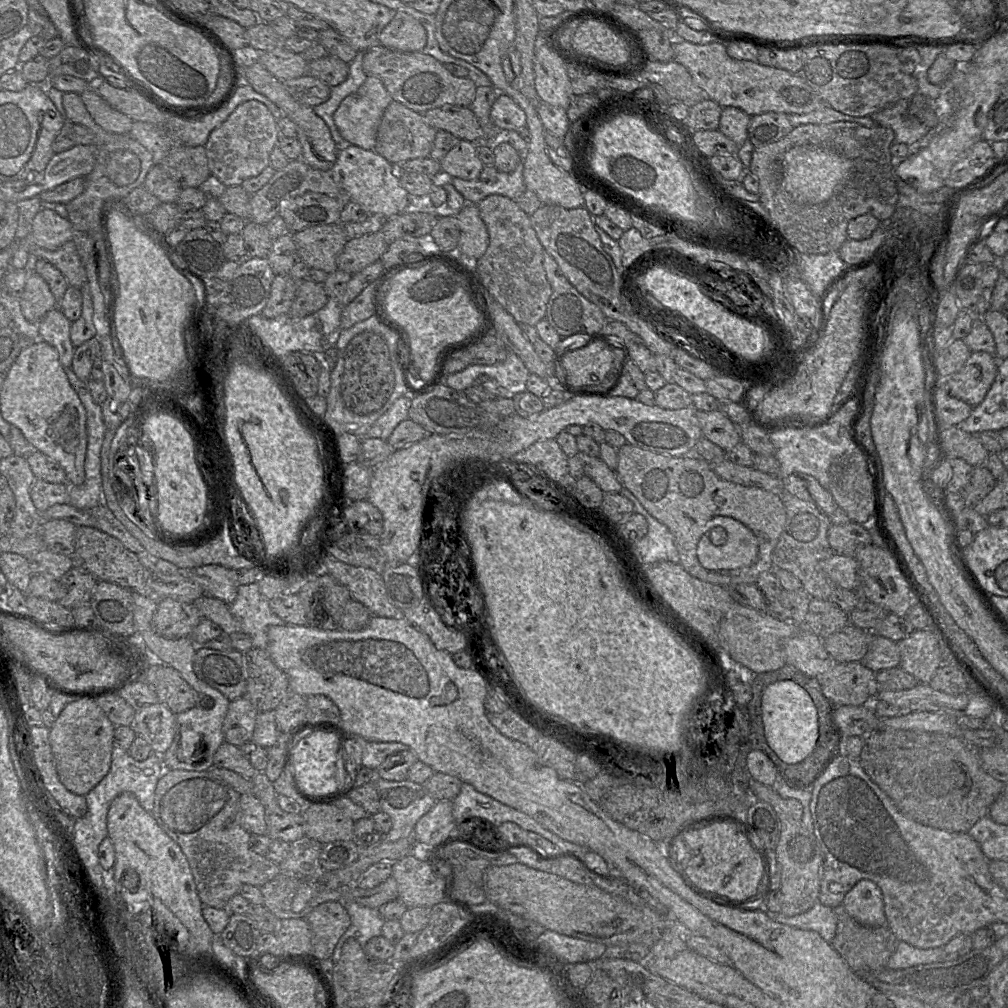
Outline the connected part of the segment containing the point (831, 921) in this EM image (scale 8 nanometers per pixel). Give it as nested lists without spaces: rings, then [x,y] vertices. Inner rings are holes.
[[[820,902],[799,915],[785,916],[780,912],[767,912],[767,916],[788,926],[815,931],[828,943],[831,943],[836,933],[837,911]]]

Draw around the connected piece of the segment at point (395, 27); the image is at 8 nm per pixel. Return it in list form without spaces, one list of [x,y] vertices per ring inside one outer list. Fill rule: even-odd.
[[[396,12],[378,38],[379,45],[399,52],[421,52],[426,43],[423,25],[405,12]]]

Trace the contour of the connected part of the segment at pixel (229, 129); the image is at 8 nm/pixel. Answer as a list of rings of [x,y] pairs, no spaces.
[[[255,100],[243,102],[210,133],[204,145],[210,175],[226,187],[240,186],[244,180],[259,175],[269,165],[269,155],[279,141],[277,120],[268,108]]]

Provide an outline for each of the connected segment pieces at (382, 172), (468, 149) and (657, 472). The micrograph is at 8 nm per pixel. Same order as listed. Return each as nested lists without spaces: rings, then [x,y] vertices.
[[[355,145],[339,150],[329,174],[346,199],[358,203],[369,214],[389,218],[411,208],[411,197],[400,184],[397,168],[374,150]]]
[[[460,140],[440,161],[443,176],[458,177],[463,180],[480,180],[484,167],[480,160],[476,143]]]
[[[625,444],[617,450],[617,477],[643,508],[664,524],[674,538],[679,563],[693,577],[727,587],[756,584],[760,574],[773,569],[772,553],[786,522],[782,494],[744,486],[720,478],[712,466],[696,455],[669,456]]]

